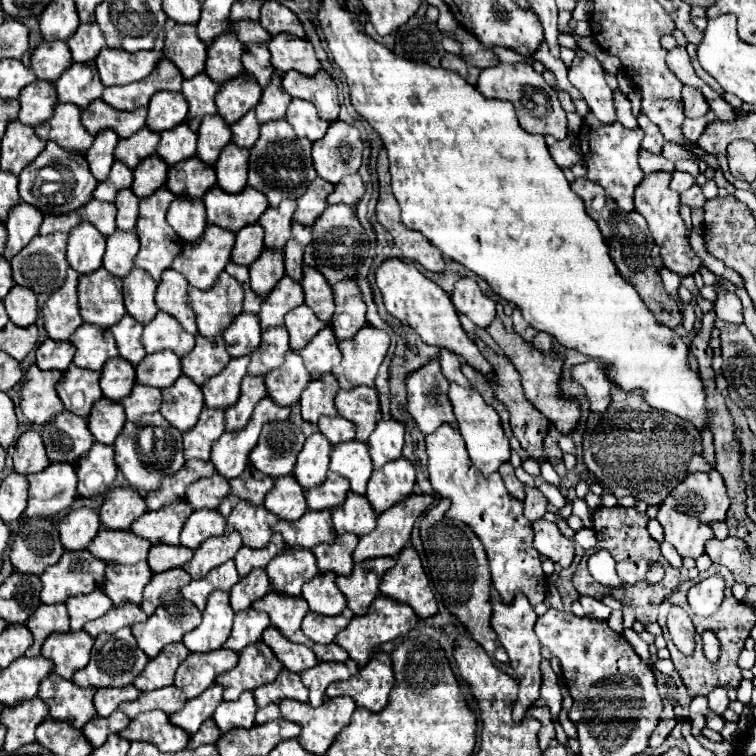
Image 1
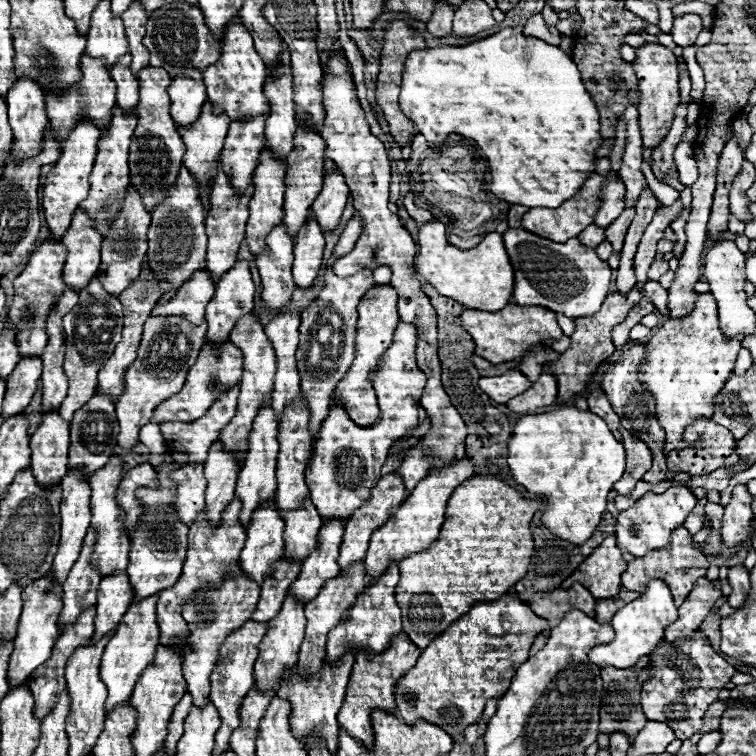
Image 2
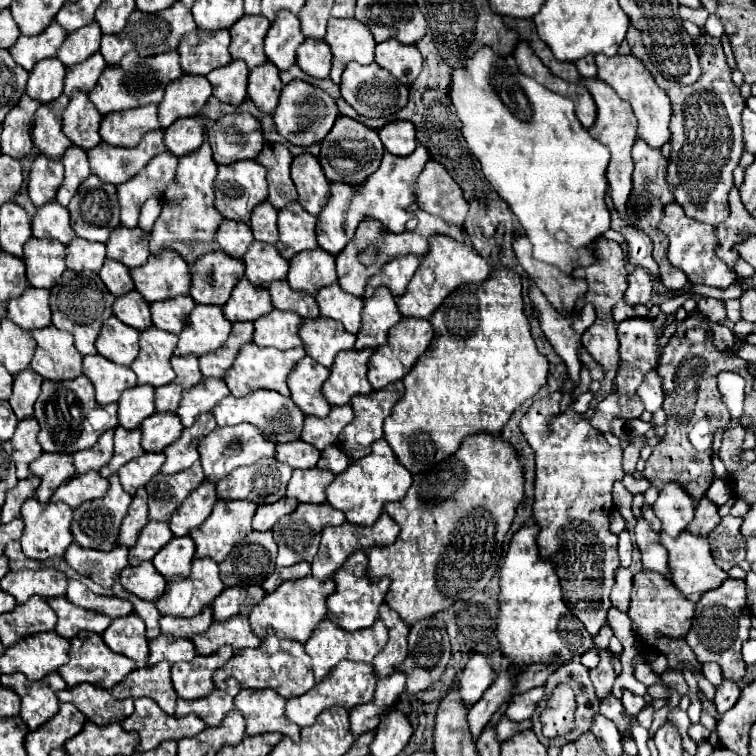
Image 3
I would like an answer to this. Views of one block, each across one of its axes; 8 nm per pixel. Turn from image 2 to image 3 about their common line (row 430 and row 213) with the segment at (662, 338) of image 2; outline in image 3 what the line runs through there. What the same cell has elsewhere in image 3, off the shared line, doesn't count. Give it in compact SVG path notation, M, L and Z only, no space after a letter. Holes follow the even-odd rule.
M670 202L666 208L664 208L664 218L658 226L670 240L670 248L668 248L668 260L680 268L692 286L712 286L712 288L720 288L720 290L726 290L734 280L736 280L736 274L714 254L714 248L716 248L716 232L710 224L704 224L704 222L698 222L698 220L692 220L684 214L684 210L680 206L676 206L674 202Z

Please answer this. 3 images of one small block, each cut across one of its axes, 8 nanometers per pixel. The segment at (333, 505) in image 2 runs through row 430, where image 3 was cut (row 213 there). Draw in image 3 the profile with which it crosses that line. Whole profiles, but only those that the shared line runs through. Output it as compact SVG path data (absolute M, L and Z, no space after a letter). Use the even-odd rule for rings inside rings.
M422 144L406 158L384 152L380 168L366 180L366 184L356 188L352 188L350 184L332 184L328 204L317 216L315 232L318 246L334 256L340 254L346 242L352 240L358 224L367 219L380 220L390 232L404 232L404 226L410 218L410 212L406 208L412 202L416 202L414 180L422 172L420 168L424 168L428 160L430 160L428 150Z

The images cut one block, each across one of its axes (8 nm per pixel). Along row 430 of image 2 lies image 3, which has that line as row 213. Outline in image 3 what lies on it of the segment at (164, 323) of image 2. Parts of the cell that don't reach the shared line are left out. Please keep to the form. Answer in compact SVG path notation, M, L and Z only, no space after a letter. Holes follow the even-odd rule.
M162 152L154 156L136 176L132 176L132 180L116 186L120 200L120 224L124 224L126 228L138 226L142 204L150 196L162 196L168 182L176 178L176 166L178 156L172 156L172 152Z

